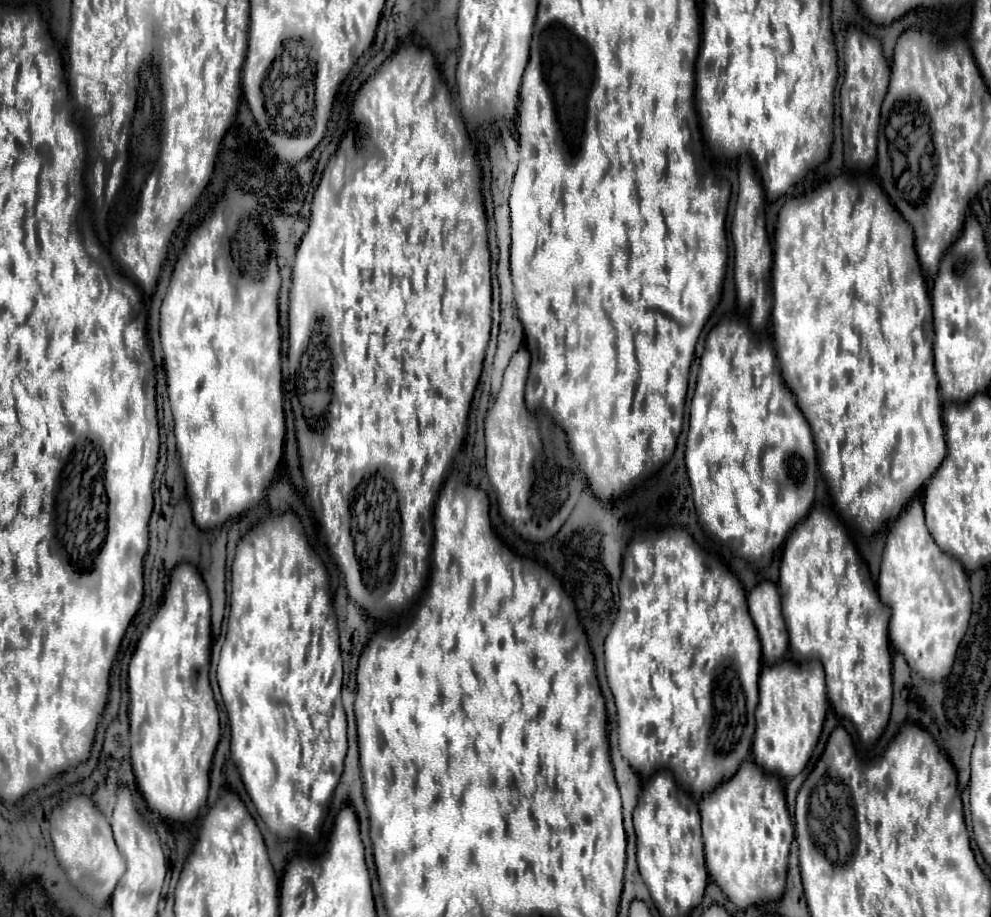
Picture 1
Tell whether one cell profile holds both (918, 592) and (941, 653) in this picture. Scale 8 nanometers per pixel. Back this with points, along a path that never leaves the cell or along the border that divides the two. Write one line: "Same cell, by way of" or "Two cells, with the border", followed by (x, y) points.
Same cell, by way of (933, 621)

